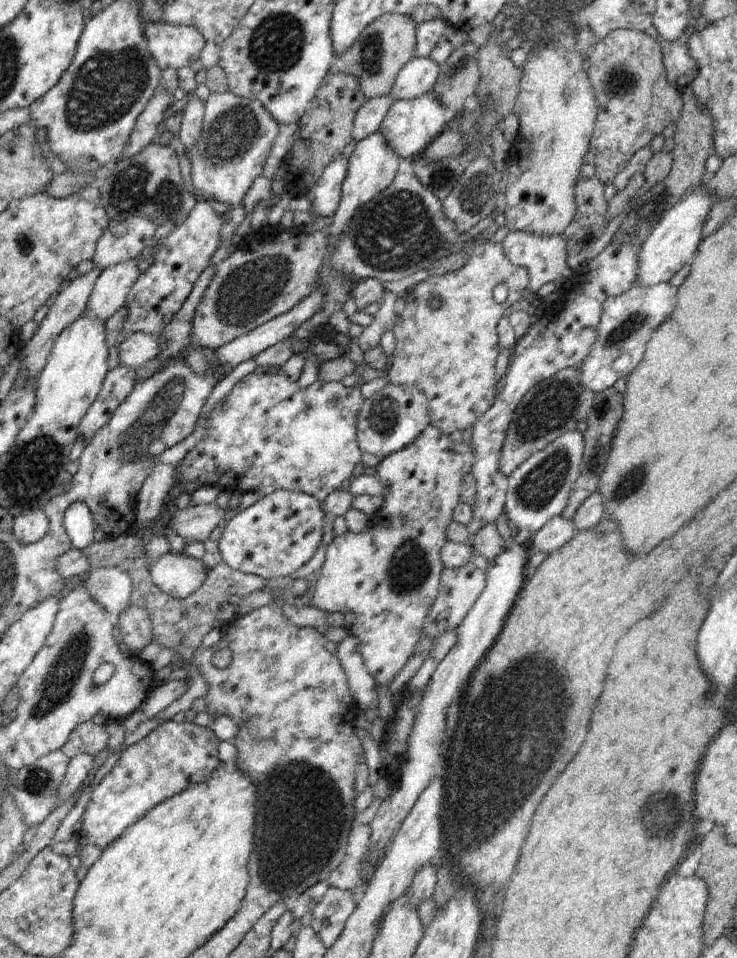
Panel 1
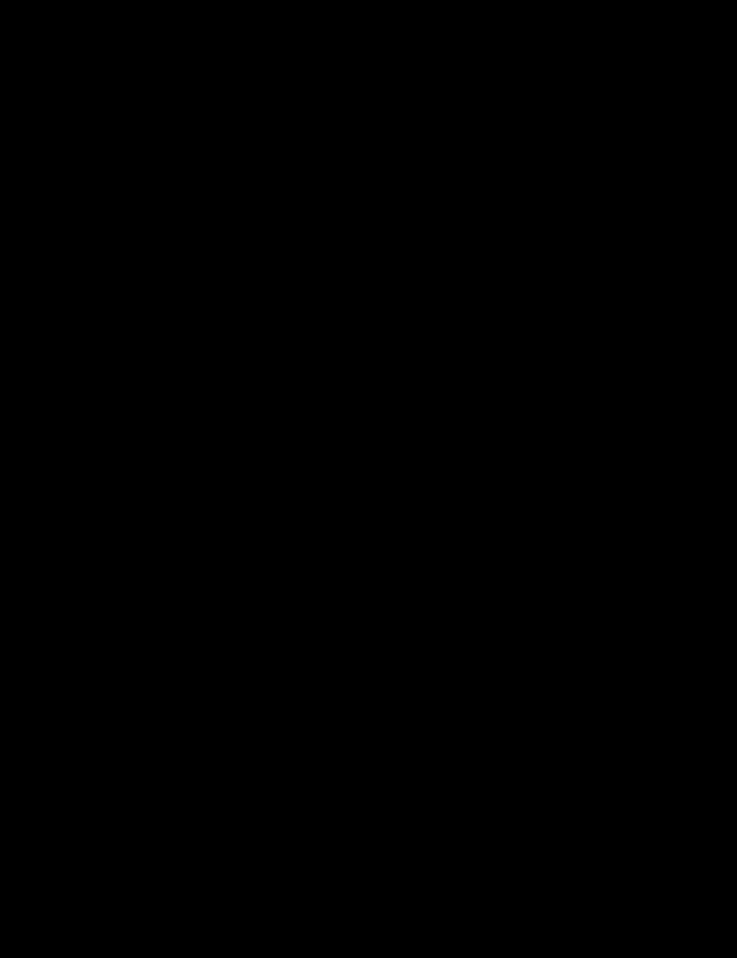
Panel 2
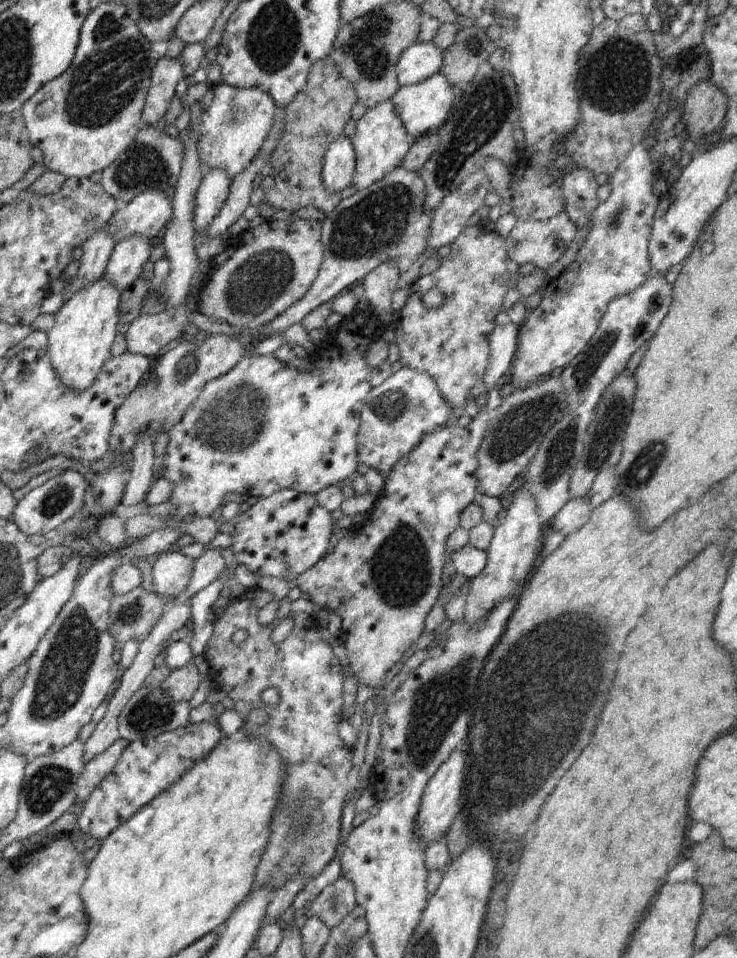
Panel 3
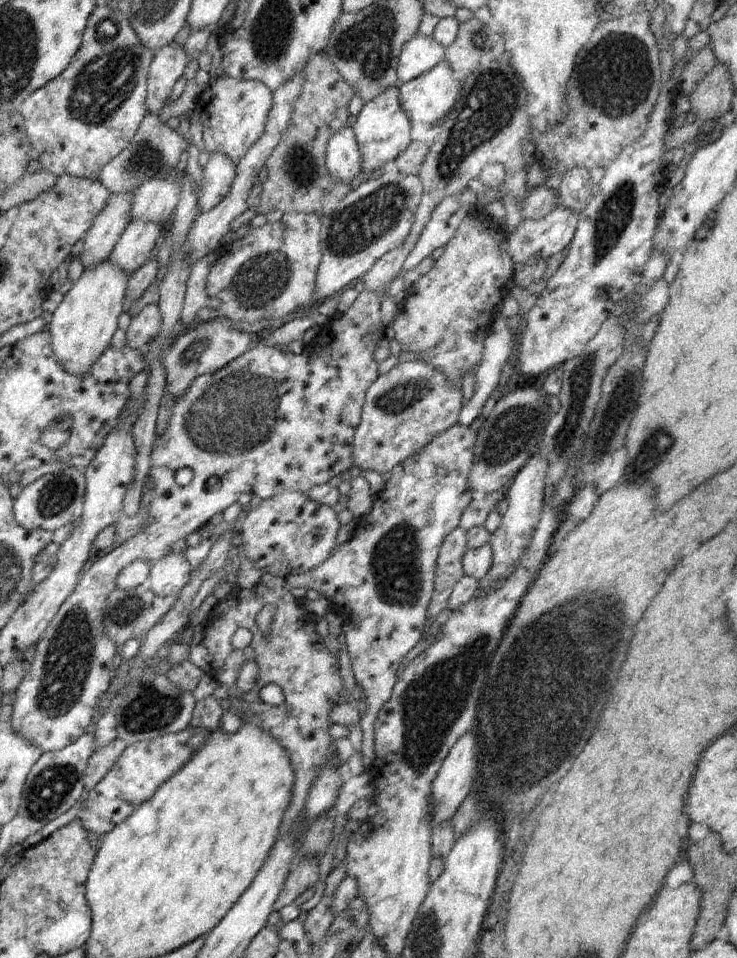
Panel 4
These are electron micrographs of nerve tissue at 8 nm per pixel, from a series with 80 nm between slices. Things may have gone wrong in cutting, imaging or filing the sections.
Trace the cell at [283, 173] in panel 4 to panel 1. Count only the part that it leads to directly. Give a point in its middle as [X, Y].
[327, 127]

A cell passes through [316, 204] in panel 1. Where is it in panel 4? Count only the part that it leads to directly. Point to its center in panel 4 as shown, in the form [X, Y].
[344, 161]

